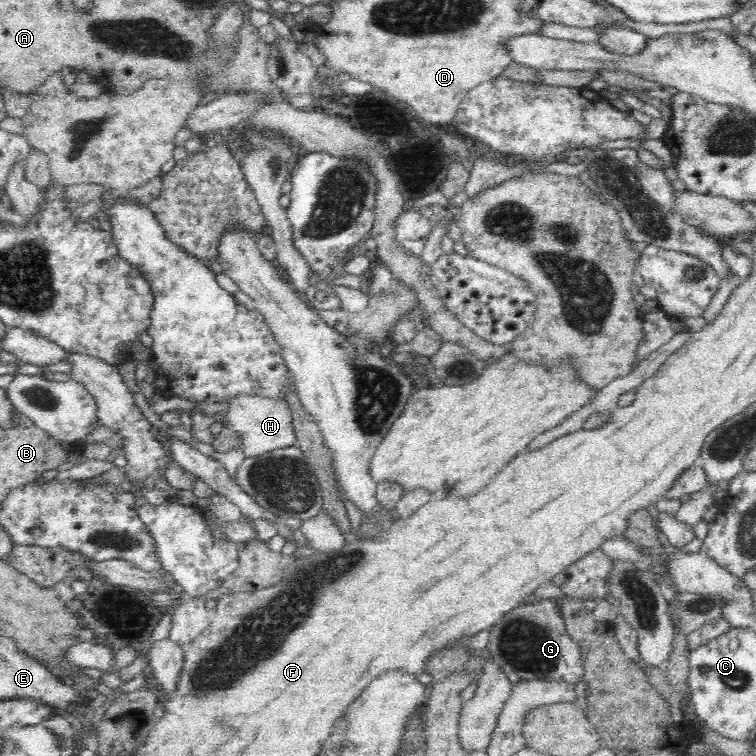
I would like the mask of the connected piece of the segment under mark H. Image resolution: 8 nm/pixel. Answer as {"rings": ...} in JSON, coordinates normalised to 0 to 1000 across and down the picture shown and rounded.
{"rings":[[[339,524],[313,525],[302,532],[302,540],[296,545],[298,560],[304,567],[317,573],[317,581],[323,586],[323,604],[332,606],[365,597],[366,594],[388,593],[393,590],[394,581],[389,571],[389,549],[378,530],[347,528]]]}

